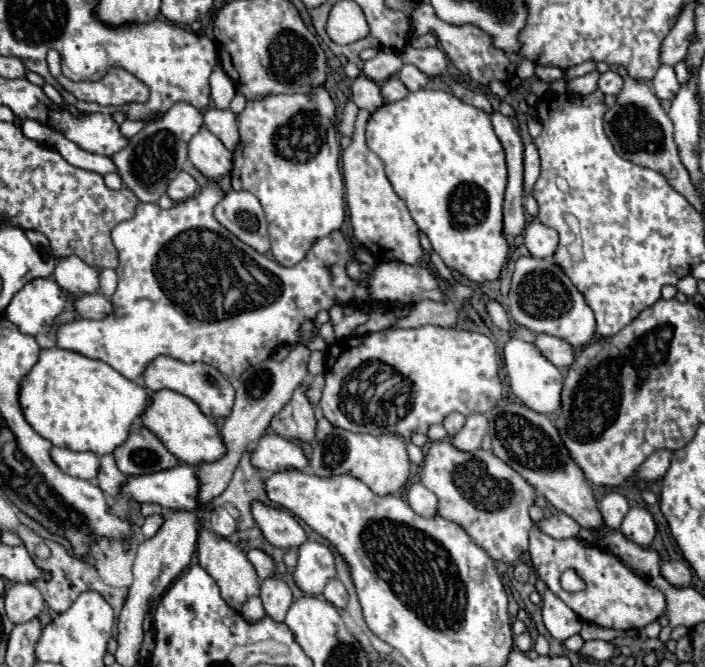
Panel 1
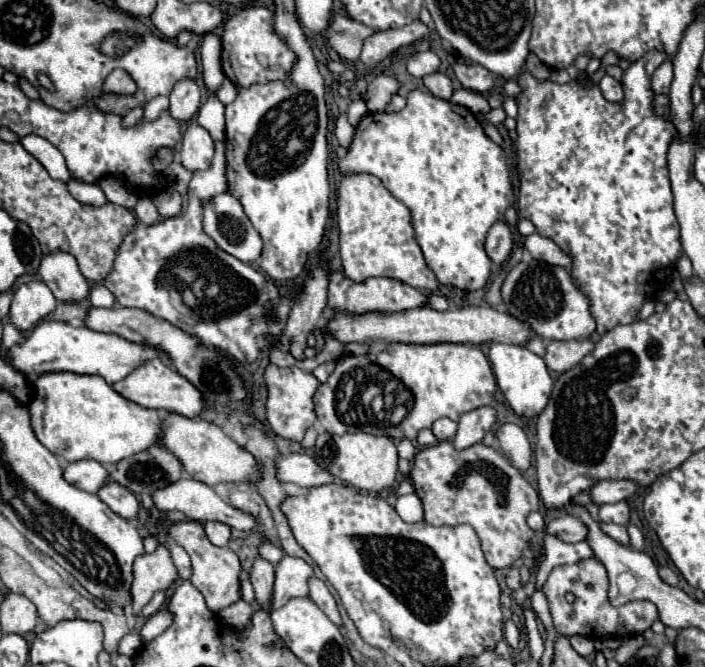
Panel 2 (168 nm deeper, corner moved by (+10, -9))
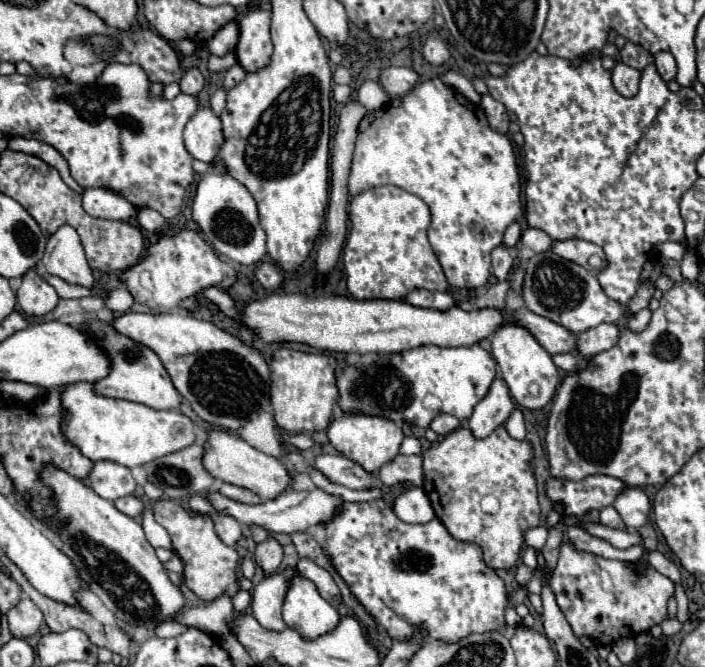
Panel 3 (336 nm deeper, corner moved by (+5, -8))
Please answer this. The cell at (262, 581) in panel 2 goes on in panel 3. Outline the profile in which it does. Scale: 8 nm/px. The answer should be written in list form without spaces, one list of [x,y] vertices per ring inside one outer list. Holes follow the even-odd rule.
[[[269,539],[269,541],[257,545],[255,563],[265,571],[265,575],[275,573],[281,559],[283,559],[283,547],[275,539]]]

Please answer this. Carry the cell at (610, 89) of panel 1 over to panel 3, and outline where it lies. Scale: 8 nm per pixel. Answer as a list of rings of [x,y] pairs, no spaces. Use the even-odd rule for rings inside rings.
[[[617,63],[615,69],[611,71],[613,75],[613,85],[617,89],[617,93],[621,93],[623,97],[633,97],[639,89],[639,71],[625,65],[625,63]]]

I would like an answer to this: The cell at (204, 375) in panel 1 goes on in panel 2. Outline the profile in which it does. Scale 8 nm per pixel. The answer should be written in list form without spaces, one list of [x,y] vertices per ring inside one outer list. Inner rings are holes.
[[[152,358],[152,360],[146,360],[144,364],[140,364],[134,372],[130,372],[124,380],[112,384],[112,388],[124,396],[126,400],[130,402],[136,402],[144,408],[152,408],[152,410],[164,410],[164,412],[176,412],[180,416],[186,416],[186,418],[196,418],[202,408],[206,406],[202,394],[186,380],[182,378],[174,368],[166,366],[162,362],[162,358]]]

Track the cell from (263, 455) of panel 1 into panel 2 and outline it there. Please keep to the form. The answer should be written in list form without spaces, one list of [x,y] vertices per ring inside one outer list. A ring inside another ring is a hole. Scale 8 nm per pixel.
[[[308,454],[280,456],[276,460],[276,466],[278,466],[280,482],[294,482],[294,484],[300,484],[306,488],[336,482],[336,478],[330,476],[330,472],[326,472],[326,468],[320,468],[316,464],[316,460],[310,458]]]

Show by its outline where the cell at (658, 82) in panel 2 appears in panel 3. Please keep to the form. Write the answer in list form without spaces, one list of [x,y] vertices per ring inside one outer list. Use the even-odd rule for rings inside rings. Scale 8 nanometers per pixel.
[[[665,51],[657,53],[655,55],[655,67],[657,67],[657,71],[665,83],[673,81],[677,75],[677,63],[675,63],[675,57],[671,53],[665,53]]]

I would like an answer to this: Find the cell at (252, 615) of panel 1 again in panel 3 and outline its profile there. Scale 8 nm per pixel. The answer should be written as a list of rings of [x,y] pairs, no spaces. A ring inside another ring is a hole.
[[[239,591],[235,597],[233,597],[233,609],[237,611],[237,613],[245,613],[247,609],[249,609],[249,605],[251,605],[251,595],[249,595],[249,591]]]

